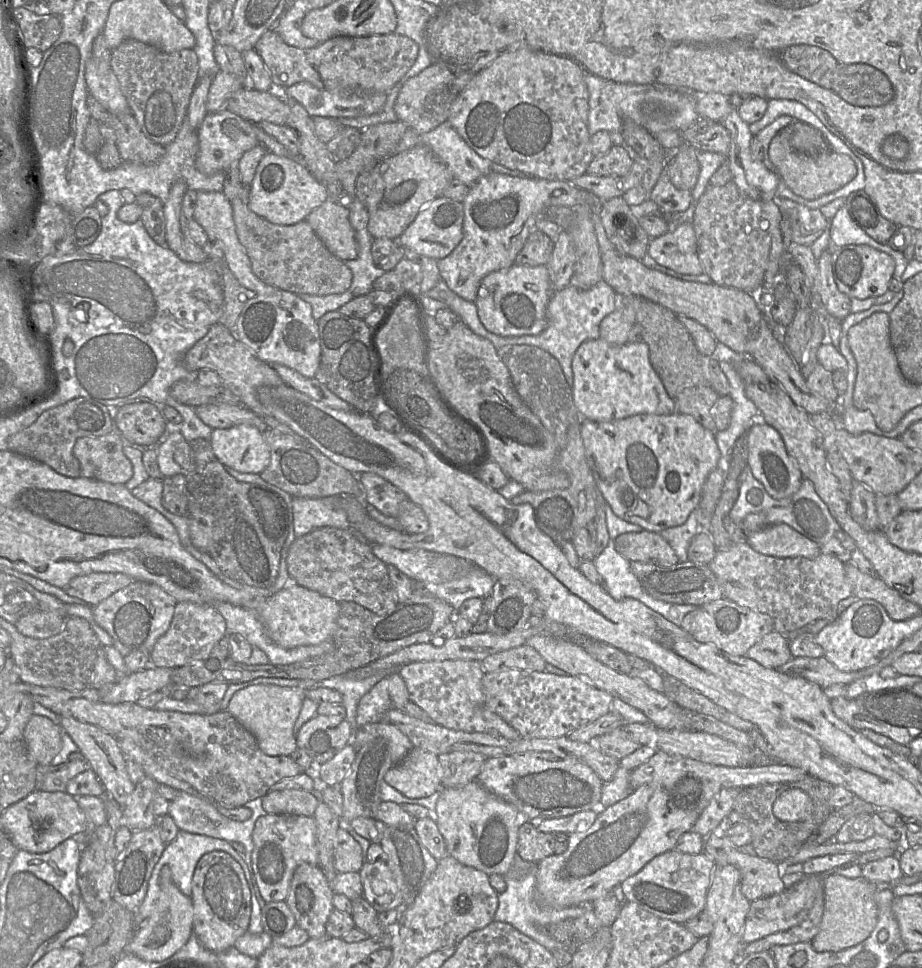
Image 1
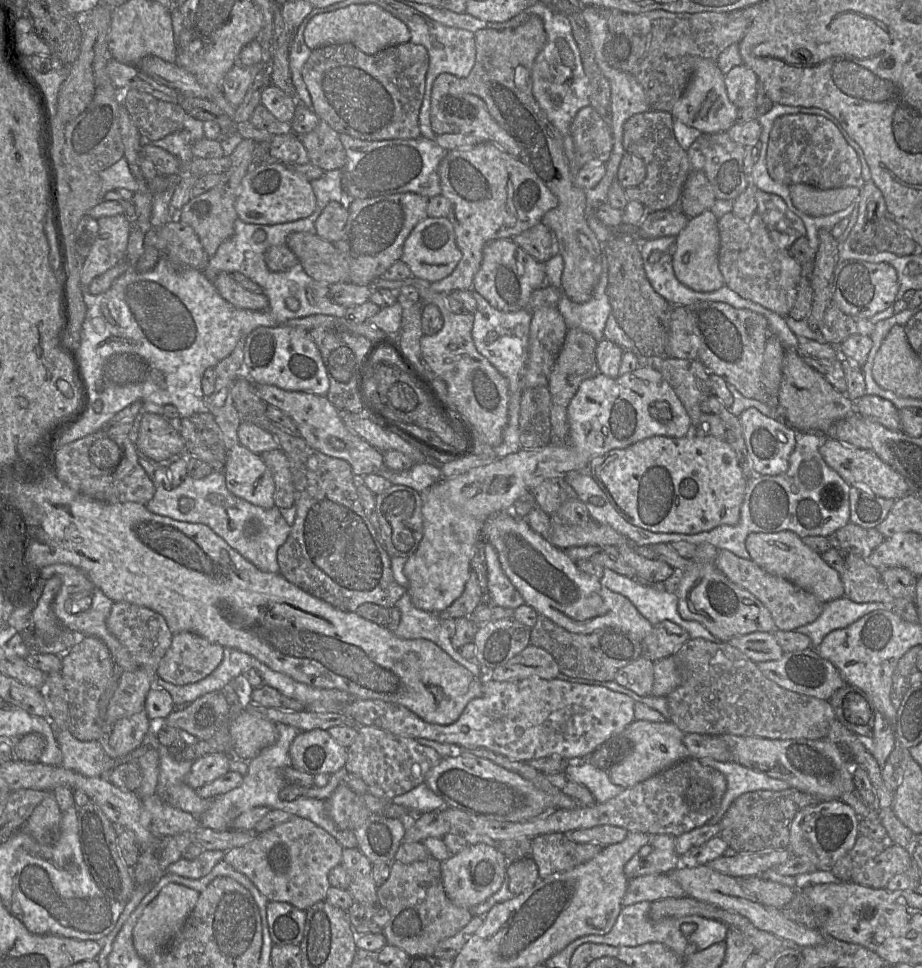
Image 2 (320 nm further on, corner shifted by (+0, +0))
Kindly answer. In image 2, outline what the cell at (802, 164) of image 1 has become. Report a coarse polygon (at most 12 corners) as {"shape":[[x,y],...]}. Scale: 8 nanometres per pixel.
{"shape":[[790,185],[794,206],[813,217],[856,203],[856,187]]}

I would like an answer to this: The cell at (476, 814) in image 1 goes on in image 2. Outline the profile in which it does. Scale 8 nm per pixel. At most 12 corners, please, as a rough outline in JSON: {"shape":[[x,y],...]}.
{"shape":[[468,845],[442,862],[444,890],[470,909],[501,888],[495,846]]}

